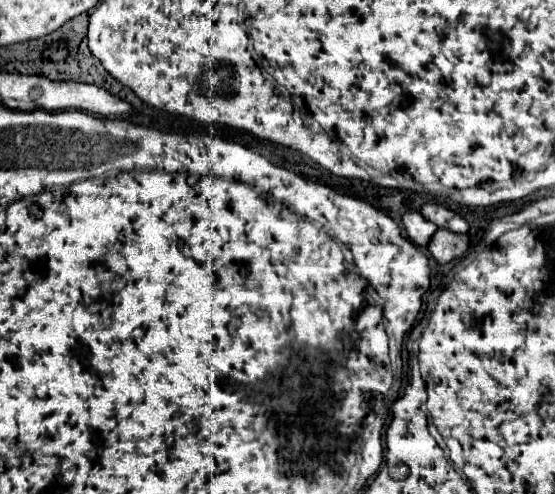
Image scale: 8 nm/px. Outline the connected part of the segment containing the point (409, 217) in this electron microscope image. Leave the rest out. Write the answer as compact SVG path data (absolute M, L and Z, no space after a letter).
M406 212L402 216L402 224L404 224L406 236L416 246L422 246L422 248L430 242L430 236L438 230L438 228L434 228L434 224L430 224L428 220L424 220L424 216L420 212Z

